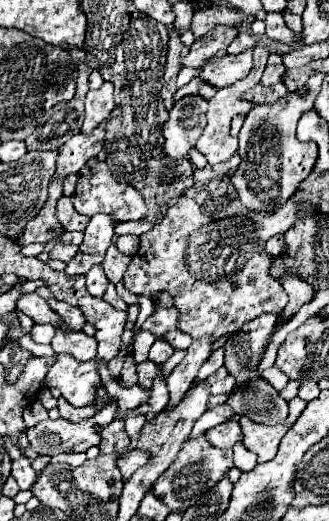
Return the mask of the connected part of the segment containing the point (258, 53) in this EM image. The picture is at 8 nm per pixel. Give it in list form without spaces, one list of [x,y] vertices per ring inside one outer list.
[[[257,45],[257,47],[253,49],[253,61],[255,61],[253,73],[251,73],[247,79],[233,83],[233,87],[217,90],[215,97],[209,101],[209,111],[207,111],[209,123],[207,123],[207,127],[205,127],[205,133],[203,133],[201,139],[197,141],[197,151],[203,153],[209,163],[213,163],[213,165],[215,165],[215,163],[223,163],[223,161],[231,159],[231,157],[237,153],[237,139],[231,137],[231,133],[229,133],[229,129],[231,129],[231,119],[233,119],[235,115],[247,115],[249,109],[253,107],[253,103],[243,101],[241,95],[243,95],[245,89],[251,89],[251,87],[255,87],[255,85],[259,83],[259,79],[261,79],[261,75],[263,75],[263,69],[265,69],[265,65],[267,65],[267,57],[269,57],[269,55],[271,55],[271,51],[269,51],[267,47]]]

